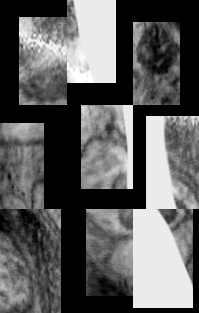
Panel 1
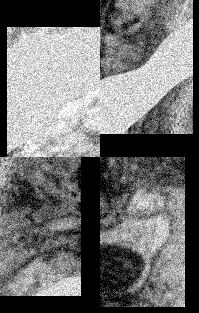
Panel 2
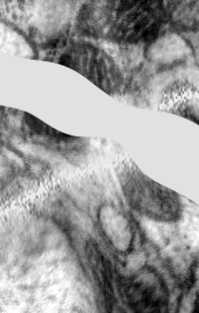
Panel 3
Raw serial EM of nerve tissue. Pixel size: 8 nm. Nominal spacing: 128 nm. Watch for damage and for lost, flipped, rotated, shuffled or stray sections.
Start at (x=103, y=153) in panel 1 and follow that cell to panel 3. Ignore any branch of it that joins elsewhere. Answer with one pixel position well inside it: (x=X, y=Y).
(x=114, y=228)

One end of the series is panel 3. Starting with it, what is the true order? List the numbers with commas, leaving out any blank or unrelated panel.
3, 2, 1

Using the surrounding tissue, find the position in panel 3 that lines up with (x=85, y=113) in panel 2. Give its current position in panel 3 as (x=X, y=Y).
(x=13, y=278)

